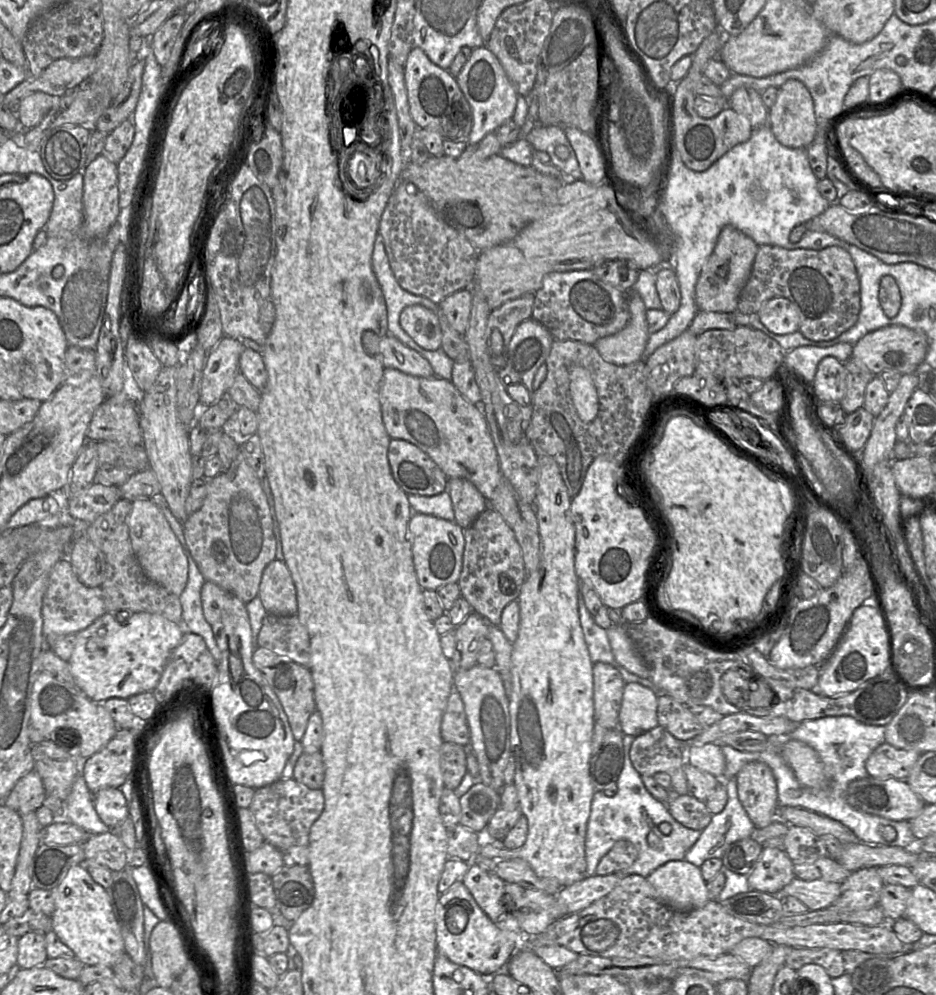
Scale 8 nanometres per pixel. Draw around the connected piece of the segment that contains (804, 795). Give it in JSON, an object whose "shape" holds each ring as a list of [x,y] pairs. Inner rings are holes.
{"shape":[[[847,715],[830,716],[804,721],[789,734],[769,736],[769,740],[775,748],[779,748],[792,739],[802,741],[811,746],[818,753],[824,764],[825,773],[828,777],[826,788],[814,789],[800,784],[792,769],[786,764],[777,749],[767,749],[762,752],[745,752],[729,745],[722,746],[726,768],[724,779],[720,780],[736,777],[740,769],[749,762],[763,762],[771,768],[775,777],[779,806],[801,807],[841,822],[854,832],[859,841],[866,844],[906,848],[916,839],[911,831],[909,821],[894,821],[868,814],[854,809],[845,800],[845,791],[849,783],[869,776],[865,763],[871,753],[885,742],[885,728],[886,726],[866,725]],[[883,826],[891,826],[895,829],[897,834],[895,840],[886,841],[880,835],[879,829]]]}

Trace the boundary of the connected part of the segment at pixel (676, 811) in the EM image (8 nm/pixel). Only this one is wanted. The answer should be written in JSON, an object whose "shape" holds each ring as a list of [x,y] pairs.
{"shape":[[[691,794],[674,795],[666,804],[671,815],[679,823],[694,830],[705,829],[713,816],[706,803]]]}

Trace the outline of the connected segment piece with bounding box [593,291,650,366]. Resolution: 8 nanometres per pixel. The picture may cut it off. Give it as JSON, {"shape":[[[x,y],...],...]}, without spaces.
{"shape":[[[637,292],[627,294],[630,313],[627,325],[616,334],[598,339],[593,345],[604,360],[619,366],[641,360],[650,336],[643,300]]]}

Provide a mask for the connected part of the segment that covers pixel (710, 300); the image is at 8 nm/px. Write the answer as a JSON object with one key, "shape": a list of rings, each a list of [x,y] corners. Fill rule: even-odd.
{"shape":[[[725,226],[717,239],[711,255],[702,266],[695,288],[698,311],[734,313],[740,294],[746,285],[759,246],[750,237],[733,226]]]}

